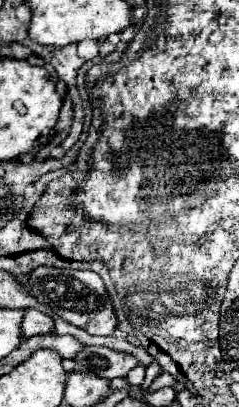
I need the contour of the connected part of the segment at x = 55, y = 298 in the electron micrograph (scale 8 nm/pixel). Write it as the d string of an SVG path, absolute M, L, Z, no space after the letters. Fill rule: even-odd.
M36 267L20 281L20 287L26 289L38 303L56 309L56 315L66 319L68 323L86 329L94 335L112 335L116 327L116 315L102 279L94 271L74 271L74 269L58 269L58 267Z

